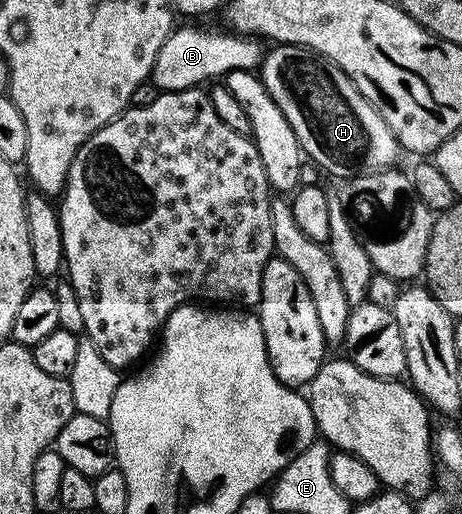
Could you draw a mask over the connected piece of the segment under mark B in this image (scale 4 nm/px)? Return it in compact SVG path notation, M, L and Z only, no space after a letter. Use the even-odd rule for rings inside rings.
M176 27L169 34L169 38L165 38L161 50L157 50L157 58L149 77L150 83L155 83L159 92L176 92L206 85L206 80L215 80L218 76L219 79L226 77L227 73L233 70L250 72L258 69L259 65L263 63L265 55L265 48L262 48L264 45L254 36L240 36L238 32L230 30L222 31L218 32L217 29L211 28L206 32L203 28Z

